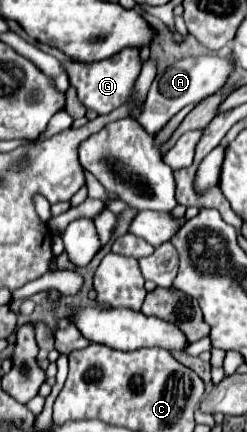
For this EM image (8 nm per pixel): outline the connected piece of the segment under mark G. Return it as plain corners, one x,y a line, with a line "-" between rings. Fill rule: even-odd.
125,47
117,55
105,61
99,61
95,65
83,65
73,61
65,61
63,65
69,73
71,85
77,89
77,95
87,105
87,109
93,109
99,115
105,115
115,107
123,105
123,101
129,101
131,89
135,85
135,77
139,77
139,71
141,71
141,57
139,57
139,49

